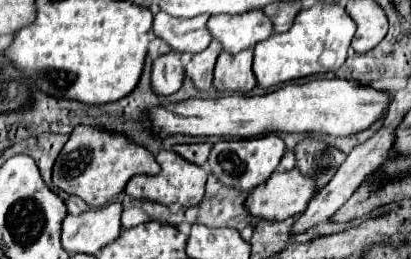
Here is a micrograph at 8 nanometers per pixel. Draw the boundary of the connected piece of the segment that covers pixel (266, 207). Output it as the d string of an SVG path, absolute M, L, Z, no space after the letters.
M296 167L284 173L274 171L266 183L250 193L246 211L250 211L250 215L260 215L260 219L266 221L282 221L302 213L312 197L314 181L304 177Z

